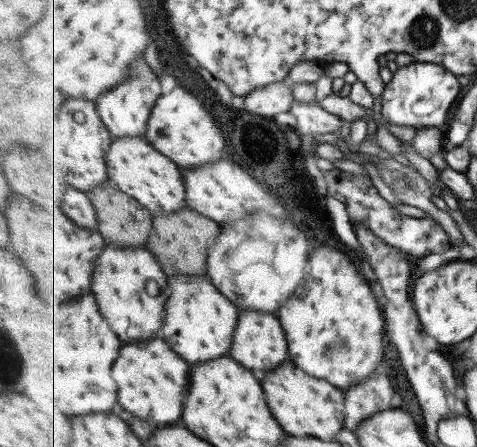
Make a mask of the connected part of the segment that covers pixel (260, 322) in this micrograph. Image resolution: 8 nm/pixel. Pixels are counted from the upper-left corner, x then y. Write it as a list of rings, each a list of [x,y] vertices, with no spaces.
[[[241,308],[238,321],[238,328],[235,328],[233,346],[231,346],[229,355],[238,360],[245,368],[251,368],[251,370],[255,370],[256,374],[264,375],[265,372],[279,368],[283,362],[291,361],[286,332],[277,314]]]

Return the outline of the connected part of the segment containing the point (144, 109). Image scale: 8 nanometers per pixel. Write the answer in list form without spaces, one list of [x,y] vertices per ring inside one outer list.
[[[141,60],[133,70],[135,70],[135,76],[131,80],[127,78],[128,80],[117,89],[103,94],[96,101],[99,116],[102,117],[107,128],[110,128],[114,138],[146,136],[154,106],[157,104],[157,100],[161,98],[161,82],[159,82],[157,74],[153,72],[153,68],[145,60]]]

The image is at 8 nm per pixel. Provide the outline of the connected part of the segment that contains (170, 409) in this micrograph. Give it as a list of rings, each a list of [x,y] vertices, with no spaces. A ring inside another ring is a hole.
[[[162,336],[151,344],[123,346],[123,356],[119,356],[119,364],[115,364],[115,380],[119,380],[119,402],[125,406],[125,410],[157,428],[165,428],[183,420],[185,400],[191,384],[189,378],[191,366],[171,350]]]

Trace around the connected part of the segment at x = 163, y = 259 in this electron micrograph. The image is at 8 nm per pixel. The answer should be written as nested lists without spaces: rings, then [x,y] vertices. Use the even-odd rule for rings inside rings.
[[[187,206],[179,212],[171,212],[171,214],[154,214],[153,233],[146,247],[154,253],[169,278],[179,274],[185,276],[208,275],[207,260],[210,256],[211,246],[222,234],[221,225],[218,222]]]

